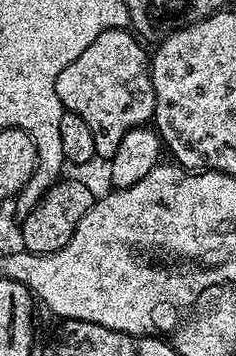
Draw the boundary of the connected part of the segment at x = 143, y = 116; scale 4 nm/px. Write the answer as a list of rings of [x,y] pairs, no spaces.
[[[113,28],[100,34],[100,38],[96,38],[76,62],[68,62],[56,78],[56,94],[63,109],[80,114],[80,118],[88,122],[88,130],[92,130],[92,139],[96,141],[98,158],[114,156],[128,130],[149,125],[154,119],[150,56],[141,46],[133,31]]]

